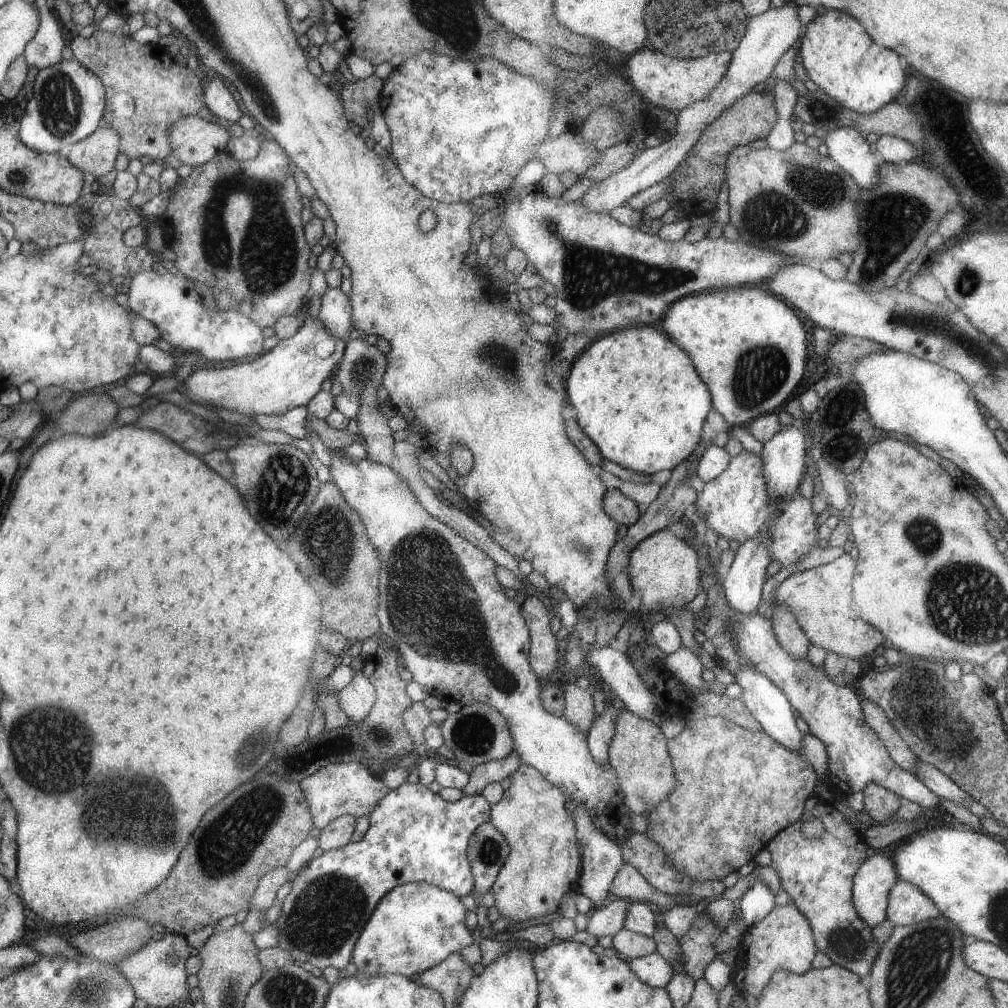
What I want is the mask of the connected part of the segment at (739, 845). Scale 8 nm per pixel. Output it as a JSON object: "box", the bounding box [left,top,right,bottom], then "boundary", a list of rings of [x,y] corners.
{"box":[644,717,817,881],"boundary":[[[704,717],[701,719],[688,720],[686,726],[680,734],[673,740],[669,740],[671,747],[671,756],[675,762],[675,776],[677,779],[677,788],[672,795],[669,795],[652,813],[644,815],[649,822],[646,834],[652,841],[655,841],[662,848],[669,862],[684,875],[691,877],[695,881],[722,881],[726,874],[738,870],[754,860],[754,858],[767,847],[768,842],[776,837],[782,830],[787,829],[794,822],[803,817],[803,811],[807,805],[808,799],[813,794],[813,789],[817,784],[817,775],[812,766],[805,760],[802,754],[788,750],[782,744],[772,739],[765,731],[748,731],[738,723],[722,717]]]}

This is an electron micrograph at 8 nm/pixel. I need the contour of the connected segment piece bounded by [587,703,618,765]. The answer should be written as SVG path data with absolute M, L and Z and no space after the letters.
M611 703L602 714L596 715L592 726L590 726L587 742L591 750L591 755L601 765L608 765L609 746L615 733L615 718L618 710Z

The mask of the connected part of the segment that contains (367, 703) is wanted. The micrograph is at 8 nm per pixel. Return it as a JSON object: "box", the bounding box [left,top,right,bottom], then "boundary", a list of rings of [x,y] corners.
{"box":[337,671,378,724],"boundary":[[[358,671],[352,681],[337,694],[340,706],[347,711],[351,723],[360,724],[378,700],[375,685],[363,671]]]}

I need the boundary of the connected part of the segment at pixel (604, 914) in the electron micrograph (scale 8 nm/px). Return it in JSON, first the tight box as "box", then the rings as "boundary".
{"box":[586,898,630,938],"boundary":[[[613,898],[613,902],[610,902],[608,906],[600,909],[593,908],[588,915],[589,924],[586,931],[596,938],[614,936],[624,927],[630,903],[623,899]]]}

